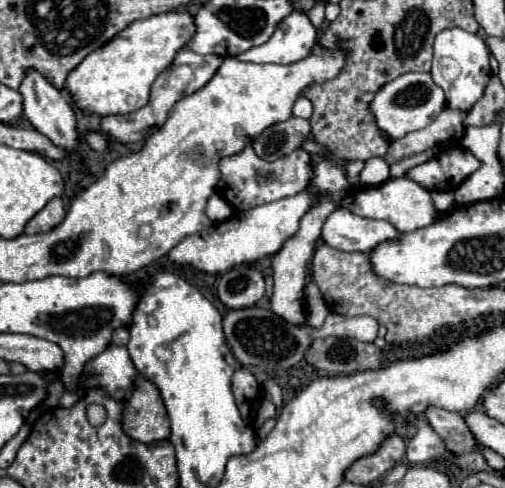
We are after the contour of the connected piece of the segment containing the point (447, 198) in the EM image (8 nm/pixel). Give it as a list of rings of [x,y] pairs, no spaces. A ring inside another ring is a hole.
[[[431,192],[431,198],[433,198],[433,204],[439,212],[449,212],[457,206],[453,192]]]

